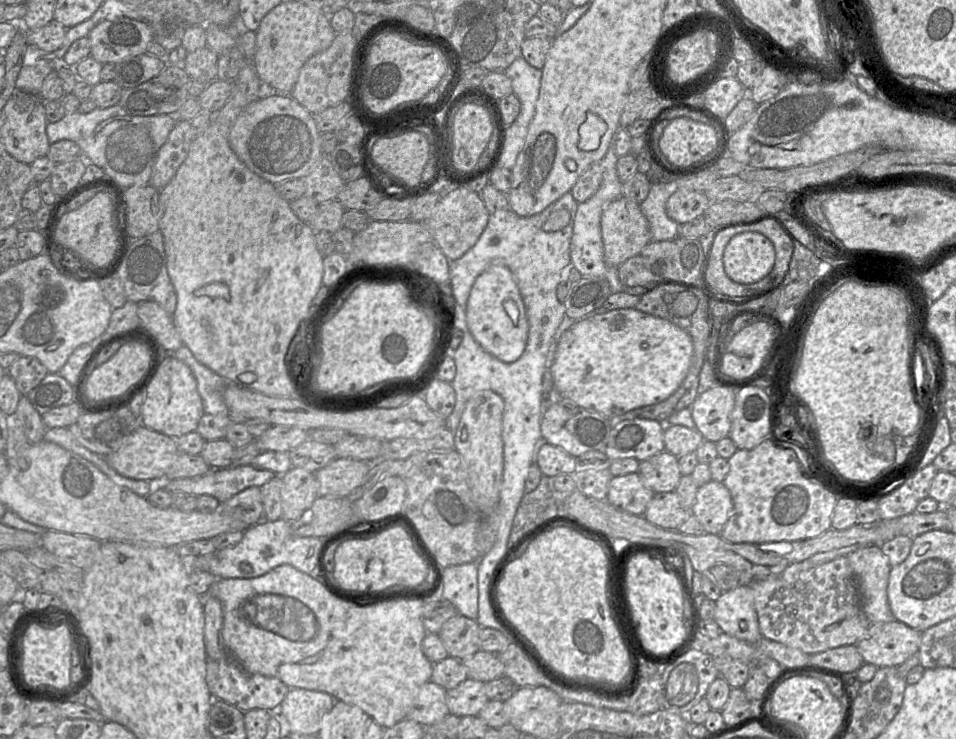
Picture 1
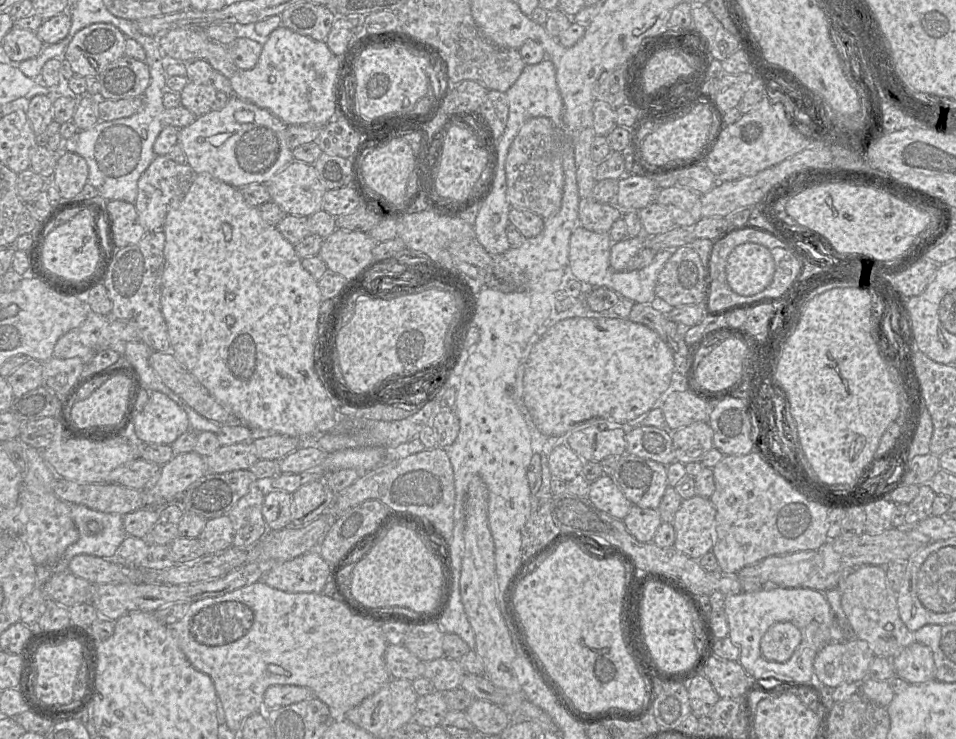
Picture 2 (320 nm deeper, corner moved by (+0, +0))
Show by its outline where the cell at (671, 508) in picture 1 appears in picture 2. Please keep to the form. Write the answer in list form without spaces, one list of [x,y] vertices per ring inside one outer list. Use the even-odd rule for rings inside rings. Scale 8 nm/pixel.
[[[632,505],[627,516],[623,519],[623,523],[635,539],[647,543],[652,542],[662,521],[658,510]]]

